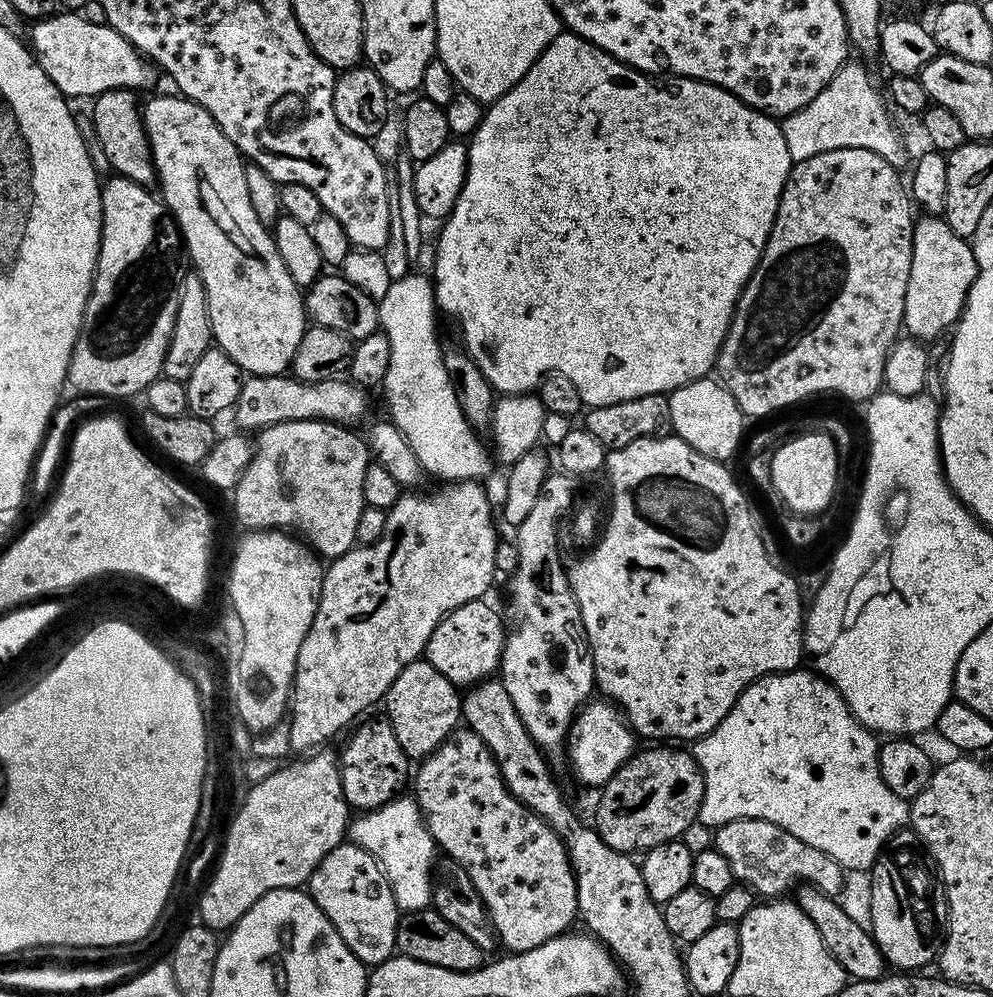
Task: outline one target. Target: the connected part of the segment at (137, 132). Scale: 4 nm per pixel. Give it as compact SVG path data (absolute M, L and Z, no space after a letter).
M115 88L95 97L92 104L92 128L96 131L99 151L109 158L111 171L117 176L125 176L145 186L156 180L156 168L152 165L152 151L148 145L148 135L144 129L141 105L131 91Z

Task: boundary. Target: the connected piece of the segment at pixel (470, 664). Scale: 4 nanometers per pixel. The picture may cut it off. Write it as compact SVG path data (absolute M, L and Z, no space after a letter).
M487 599L471 600L458 606L438 622L434 634L430 634L424 648L424 656L450 682L457 686L471 686L480 680L489 679L500 667L500 655L504 649L506 624L487 604Z

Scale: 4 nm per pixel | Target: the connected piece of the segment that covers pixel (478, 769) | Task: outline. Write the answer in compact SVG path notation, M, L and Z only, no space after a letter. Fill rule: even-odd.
M457 730L448 735L440 745L435 748L429 756L425 756L419 761L417 770L414 772L414 788L416 784L416 792L414 791L414 799L416 805L420 808L420 813L424 816L424 825L428 827L428 833L432 835L436 841L441 853L449 852L451 859L455 863L461 864L466 870L466 874L470 874L470 882L474 882L474 890L478 890L478 894L482 898L482 902L488 911L488 919L494 929L495 935L505 944L509 953L525 952L526 950L534 950L534 946L542 946L546 942L550 942L555 936L563 936L569 931L568 928L572 924L572 919L577 919L576 911L576 875L572 872L572 864L568 861L568 848L560 841L560 836L553 828L547 824L542 818L538 818L531 810L522 802L518 802L518 798L514 798L514 794L510 794L510 790L505 786L504 779L500 773L500 767L496 765L496 759L490 754L490 750L478 738L478 734L467 730Z

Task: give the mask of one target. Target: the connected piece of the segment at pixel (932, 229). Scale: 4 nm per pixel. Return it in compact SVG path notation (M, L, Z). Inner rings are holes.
M921 215L916 220L912 235L910 282L906 286L903 327L907 335L921 342L943 337L960 319L975 277L976 259L971 243L965 237L954 234L941 217Z

